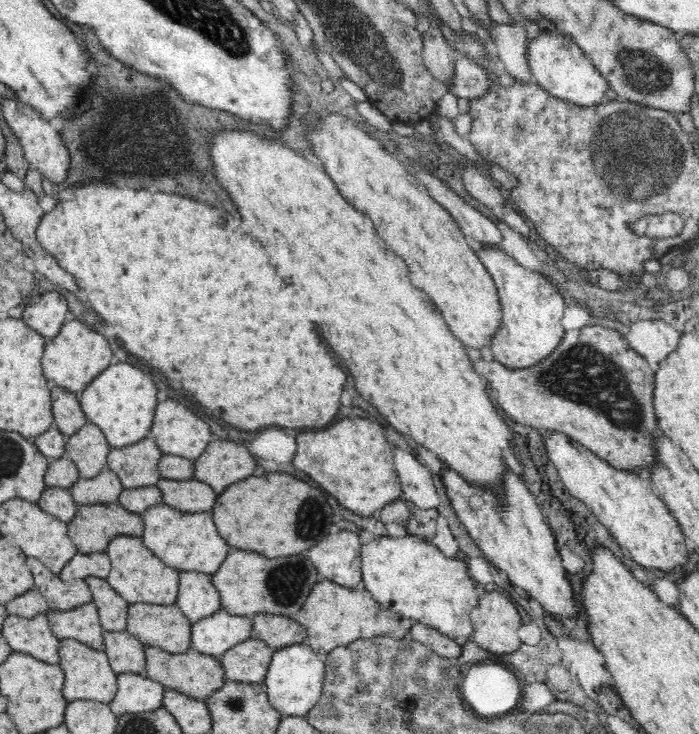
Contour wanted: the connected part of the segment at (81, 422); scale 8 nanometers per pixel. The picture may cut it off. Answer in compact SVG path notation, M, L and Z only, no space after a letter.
M50 386L50 397L54 426L65 436L77 433L87 422L87 415L81 408L78 393L68 389Z

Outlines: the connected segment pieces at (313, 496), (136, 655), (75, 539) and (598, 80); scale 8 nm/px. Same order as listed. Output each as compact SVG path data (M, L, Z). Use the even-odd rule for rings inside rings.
M284 474L250 476L229 485L217 495L211 513L216 530L230 548L260 552L268 558L296 556L314 548L332 524L332 508L324 494L308 482Z
M127 630L120 632L103 631L104 652L112 670L118 674L144 674L144 648L140 642Z
M119 502L78 506L76 516L67 525L69 538L78 552L84 554L105 552L113 537L128 535L141 538L144 532L140 514L126 510Z
M544 30L539 37L526 46L526 59L528 59L534 82L552 96L580 106L604 102L606 90L609 88L608 81L570 37L557 33L555 30Z

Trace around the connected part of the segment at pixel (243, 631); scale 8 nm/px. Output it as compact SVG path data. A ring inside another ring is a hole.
M224 610L214 612L211 616L190 624L190 646L202 654L220 658L226 650L252 636L252 623L250 617L235 616Z

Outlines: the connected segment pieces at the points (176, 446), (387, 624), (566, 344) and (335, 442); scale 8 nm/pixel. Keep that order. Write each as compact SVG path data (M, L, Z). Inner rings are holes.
M167 399L157 405L149 434L163 454L194 461L210 444L212 431L204 420L188 410L188 406Z
M320 578L312 592L308 592L300 612L294 616L296 621L300 623L306 631L306 640L304 643L308 645L314 652L324 653L330 652L333 648L338 648L340 644L350 644L352 640L378 638L380 635L391 636L392 639L402 639L408 637L410 626L413 620L408 620L400 614L394 613L388 607L382 605L372 598L368 591L362 589L350 589L341 587L339 584L333 583L328 579Z
M590 322L580 330L566 331L560 346L535 367L513 371L498 364L496 359L489 359L488 355L474 362L473 366L475 372L487 382L488 388L492 388L489 392L491 399L494 398L514 422L562 432L612 467L648 478L649 468L658 460L655 436L661 434L656 429L653 409L655 373L646 359L637 354L628 341L620 338L622 335L622 331L616 327L603 322Z
M346 418L326 430L300 434L294 466L330 492L344 508L367 518L372 518L402 493L399 478L392 478L398 474L394 470L392 450L384 436L384 428L368 418Z

